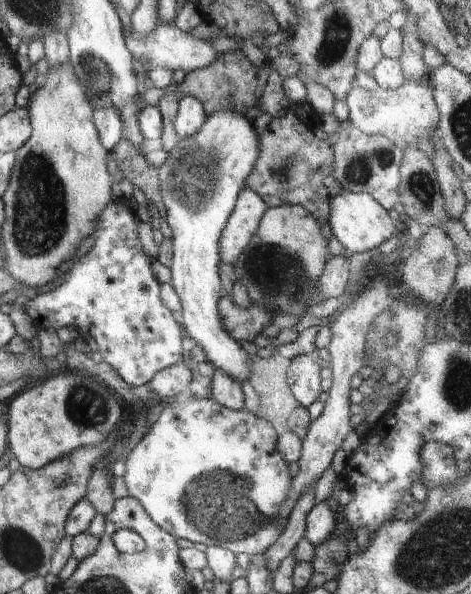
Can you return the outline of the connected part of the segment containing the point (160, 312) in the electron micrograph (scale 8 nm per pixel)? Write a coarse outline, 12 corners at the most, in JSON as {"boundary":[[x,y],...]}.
{"boundary":[[133,202],[24,305],[75,328],[131,386],[187,361]]}

